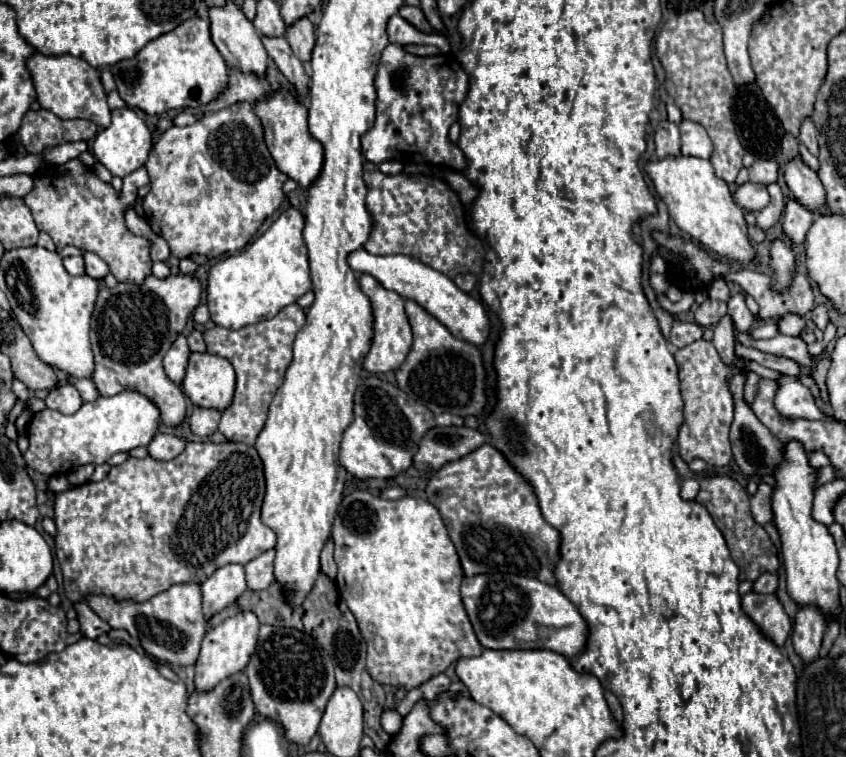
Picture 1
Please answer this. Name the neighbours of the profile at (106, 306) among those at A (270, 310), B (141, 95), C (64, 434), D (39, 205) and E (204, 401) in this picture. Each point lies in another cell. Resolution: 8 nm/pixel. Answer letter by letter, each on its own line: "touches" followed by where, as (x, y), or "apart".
A: touches (203, 292)
B: apart
C: touches (140, 393)
D: touches (135, 283)
E: touches (185, 393)

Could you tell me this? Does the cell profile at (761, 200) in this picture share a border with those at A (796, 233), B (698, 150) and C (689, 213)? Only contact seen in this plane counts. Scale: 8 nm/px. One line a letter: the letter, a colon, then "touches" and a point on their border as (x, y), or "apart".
A: apart
B: apart
C: touches (734, 201)

